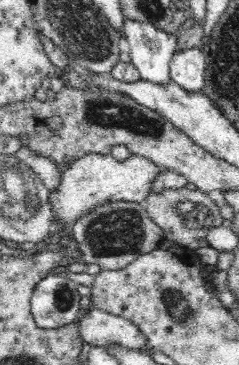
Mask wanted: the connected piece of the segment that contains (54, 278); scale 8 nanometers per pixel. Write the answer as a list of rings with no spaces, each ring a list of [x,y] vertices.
[[[53,272],[42,278],[34,287],[30,298],[36,325],[52,329],[75,323],[79,312],[78,284]]]

